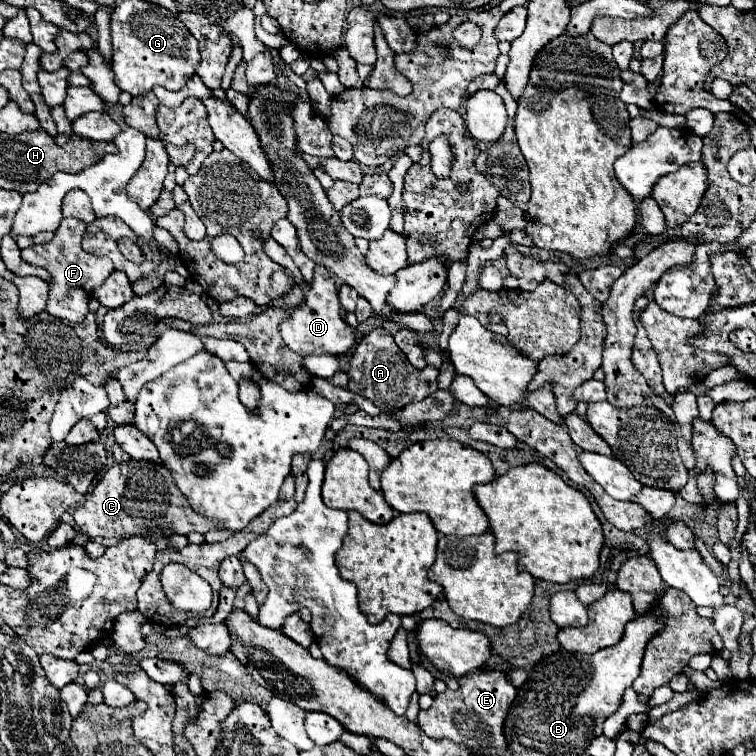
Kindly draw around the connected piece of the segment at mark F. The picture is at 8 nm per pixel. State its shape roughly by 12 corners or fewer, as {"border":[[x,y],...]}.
{"border":[[63,218],[55,238],[21,250],[51,274],[47,312],[83,322],[113,272],[81,250],[85,224]]}

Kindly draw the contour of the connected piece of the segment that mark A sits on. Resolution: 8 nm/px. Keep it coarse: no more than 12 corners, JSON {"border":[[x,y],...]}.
{"border":[[385,328],[365,334],[347,390],[397,412],[437,390]]}

